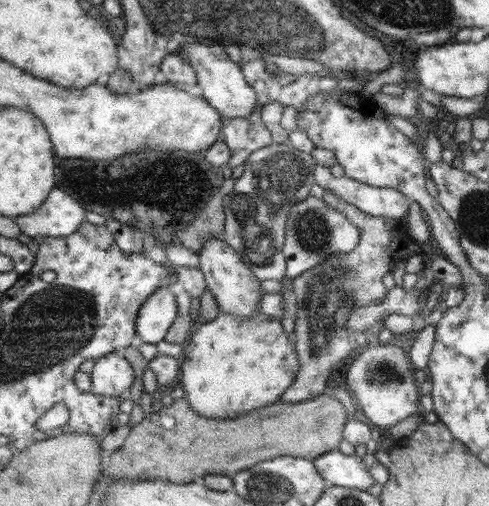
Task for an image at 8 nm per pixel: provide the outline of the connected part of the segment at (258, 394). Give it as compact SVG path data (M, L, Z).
M219 313L214 319L205 322L193 333L189 345L184 349L184 357L180 383L184 395L189 399L191 407L205 415L207 419L235 419L253 409L261 409L276 403L280 395L292 385L293 375L300 369L293 347L289 345L279 321L273 321L267 315L257 318L235 318L234 316Z

